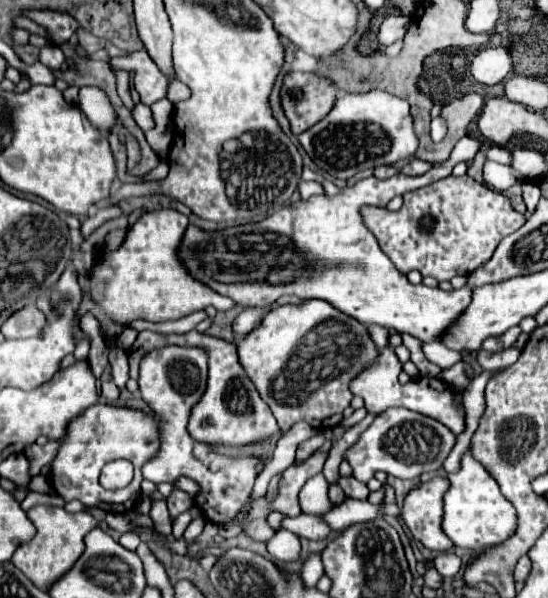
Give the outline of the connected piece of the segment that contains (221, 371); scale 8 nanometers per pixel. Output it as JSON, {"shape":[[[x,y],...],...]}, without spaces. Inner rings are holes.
{"shape":[[[197,330],[177,336],[177,334],[157,334],[157,332],[139,332],[133,348],[129,350],[129,368],[131,378],[139,378],[139,364],[145,354],[151,350],[157,350],[165,344],[177,344],[177,342],[193,342],[201,348],[209,350],[209,392],[203,394],[201,402],[193,408],[191,420],[189,420],[189,434],[199,442],[231,442],[231,444],[249,444],[249,442],[263,442],[265,438],[279,434],[279,426],[273,418],[273,412],[267,408],[267,404],[261,400],[257,388],[253,388],[253,382],[249,376],[245,376],[245,370],[241,368],[241,362],[237,360],[237,346],[235,342],[227,342],[223,338],[215,338],[209,334],[199,334]]]}

